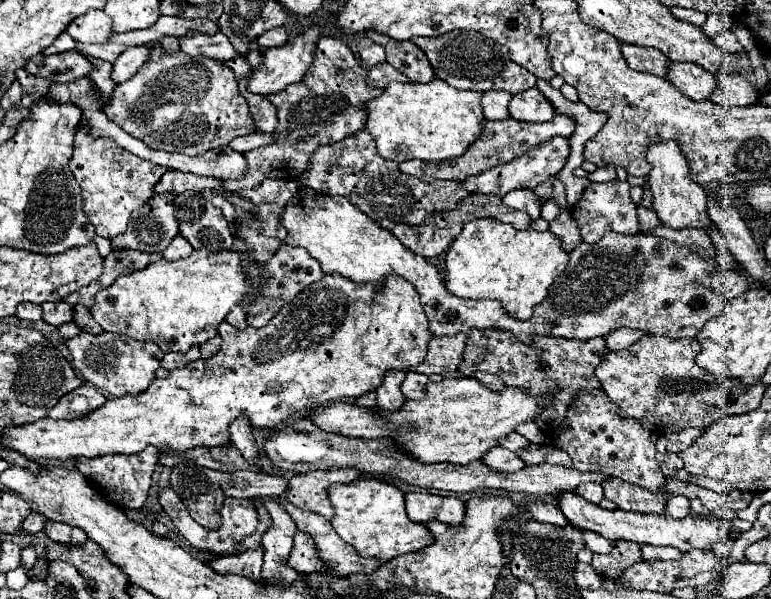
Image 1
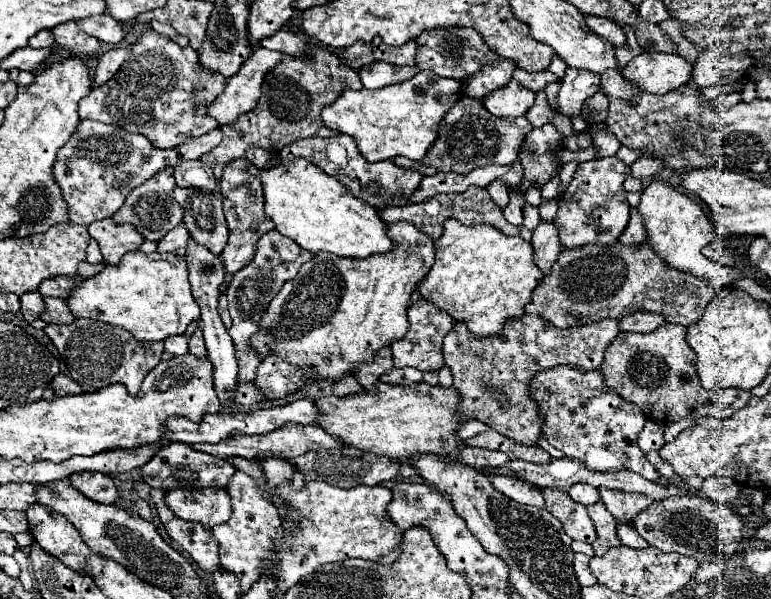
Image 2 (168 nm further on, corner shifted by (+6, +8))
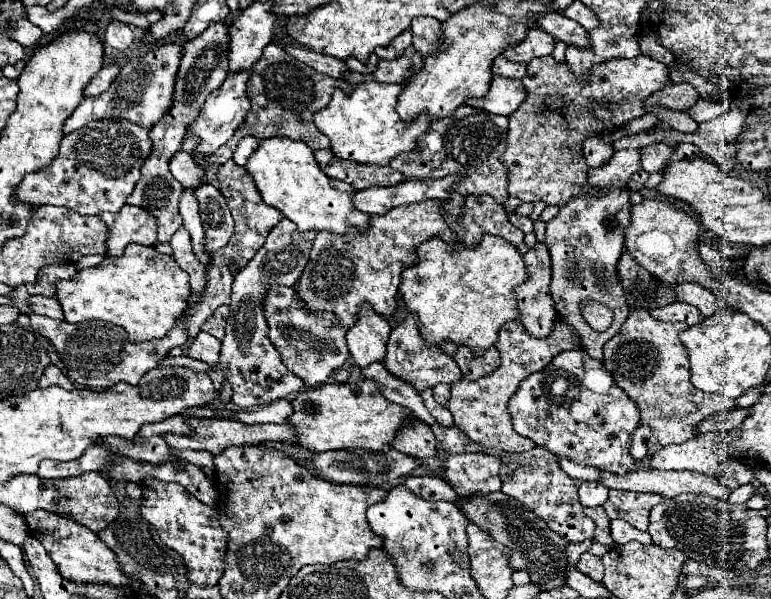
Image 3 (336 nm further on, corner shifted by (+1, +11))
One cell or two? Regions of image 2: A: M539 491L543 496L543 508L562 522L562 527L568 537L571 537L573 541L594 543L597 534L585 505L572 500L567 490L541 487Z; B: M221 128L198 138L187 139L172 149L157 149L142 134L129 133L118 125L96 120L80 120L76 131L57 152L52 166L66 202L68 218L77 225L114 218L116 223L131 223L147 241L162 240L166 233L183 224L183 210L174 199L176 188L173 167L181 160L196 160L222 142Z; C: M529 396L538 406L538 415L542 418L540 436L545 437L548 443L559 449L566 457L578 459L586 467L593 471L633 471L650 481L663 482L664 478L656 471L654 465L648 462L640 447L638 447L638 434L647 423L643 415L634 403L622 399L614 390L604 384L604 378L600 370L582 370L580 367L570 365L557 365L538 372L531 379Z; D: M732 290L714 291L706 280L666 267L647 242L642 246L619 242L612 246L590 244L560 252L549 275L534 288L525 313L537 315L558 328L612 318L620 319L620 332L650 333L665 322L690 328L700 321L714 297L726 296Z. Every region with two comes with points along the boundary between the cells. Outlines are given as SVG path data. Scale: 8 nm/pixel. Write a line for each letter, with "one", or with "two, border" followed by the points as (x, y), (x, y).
A: one
B: two, border (172, 168), (166, 166), (136, 186), (125, 197), (113, 216)
C: one
D: two, border (620, 319), (629, 312), (648, 310), (658, 312), (665, 321)

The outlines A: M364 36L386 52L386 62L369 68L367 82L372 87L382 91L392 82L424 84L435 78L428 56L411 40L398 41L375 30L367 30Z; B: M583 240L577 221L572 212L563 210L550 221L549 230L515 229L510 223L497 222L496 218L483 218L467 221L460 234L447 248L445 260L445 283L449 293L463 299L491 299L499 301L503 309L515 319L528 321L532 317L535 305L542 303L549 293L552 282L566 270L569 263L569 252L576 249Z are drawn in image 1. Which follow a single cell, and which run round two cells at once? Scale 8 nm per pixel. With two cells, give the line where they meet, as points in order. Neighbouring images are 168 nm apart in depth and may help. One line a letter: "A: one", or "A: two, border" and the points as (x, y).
A: two, border (386, 62), (397, 68), (408, 81)
B: two, border (549, 230), (560, 239), (560, 243), (568, 252)

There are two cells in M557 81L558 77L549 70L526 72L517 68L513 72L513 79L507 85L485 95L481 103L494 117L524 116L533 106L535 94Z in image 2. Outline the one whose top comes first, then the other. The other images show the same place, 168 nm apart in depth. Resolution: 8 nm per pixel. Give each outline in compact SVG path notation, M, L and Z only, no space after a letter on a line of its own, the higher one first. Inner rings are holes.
M520 68L514 70L513 79L516 79L518 83L530 89L535 94L544 91L548 84L559 81L552 71L526 72Z
M512 79L504 87L485 95L481 103L494 117L520 117L529 111L536 98L535 93Z

